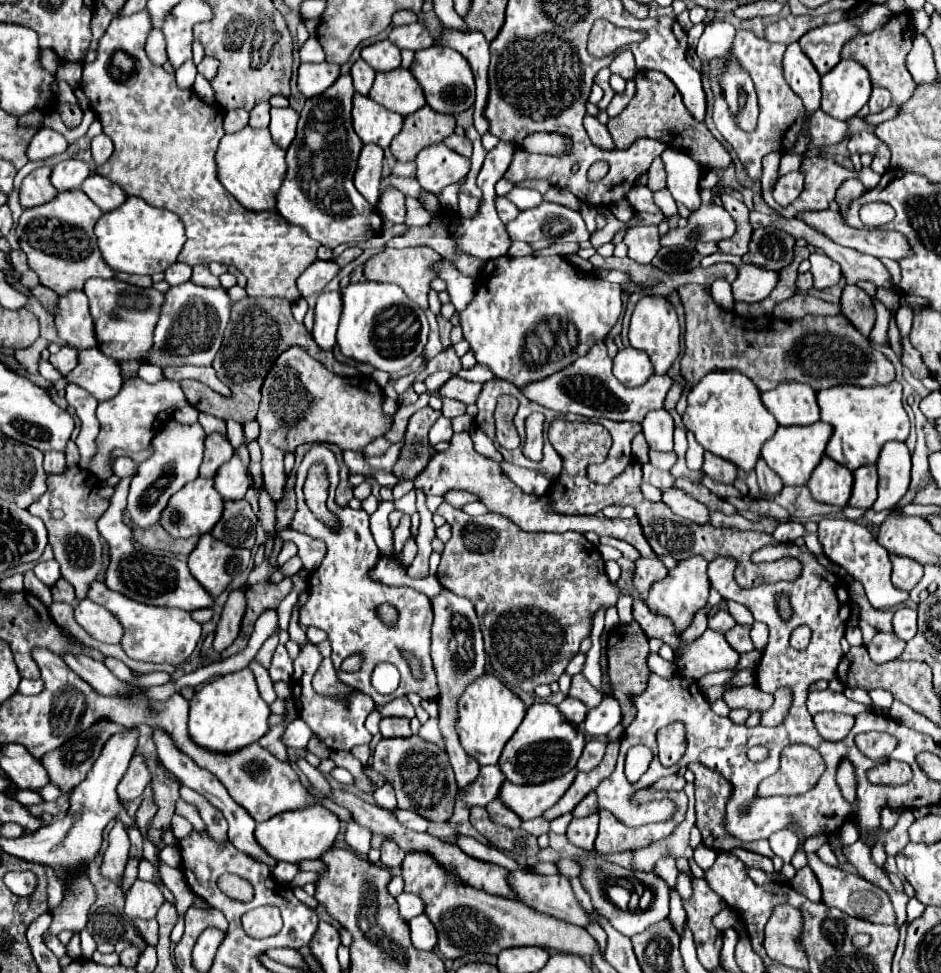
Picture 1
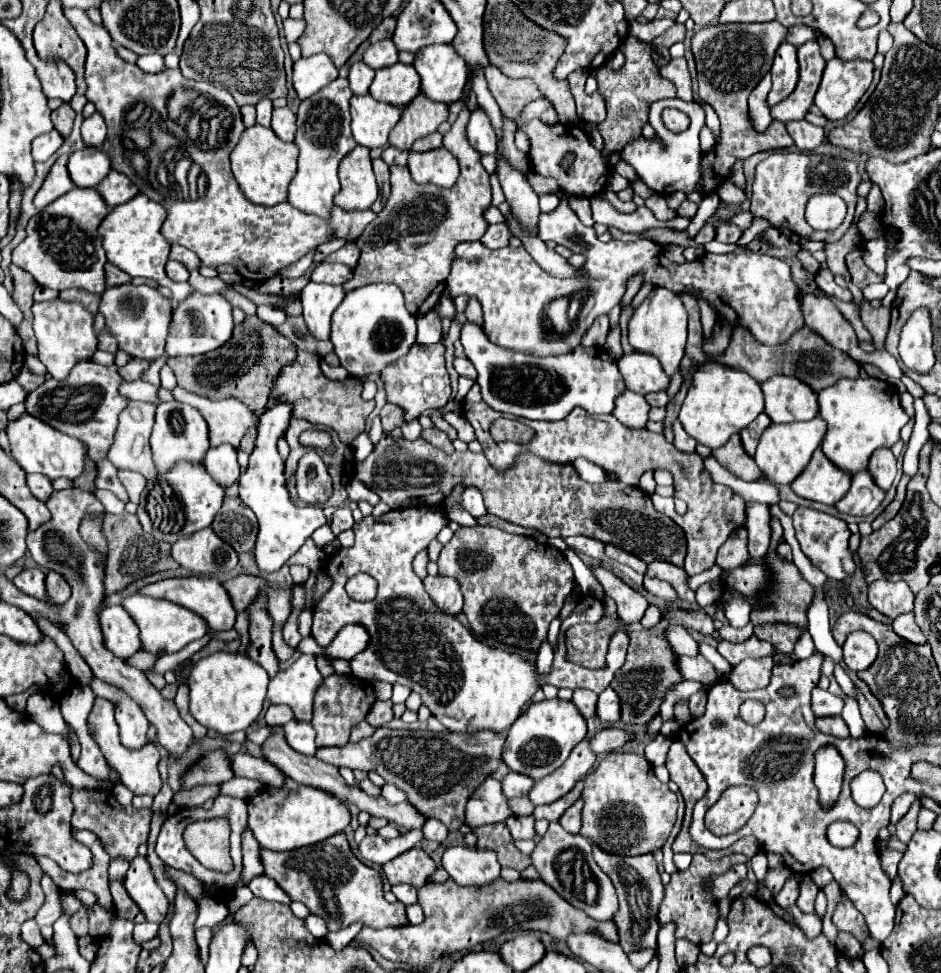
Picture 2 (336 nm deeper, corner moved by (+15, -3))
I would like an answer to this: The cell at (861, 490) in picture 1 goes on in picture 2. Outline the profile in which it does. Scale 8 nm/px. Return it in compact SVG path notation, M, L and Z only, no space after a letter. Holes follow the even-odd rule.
M860 471L852 477L850 491L834 507L838 509L838 513L866 517L882 503L884 495L886 491L872 481L872 475L868 471Z

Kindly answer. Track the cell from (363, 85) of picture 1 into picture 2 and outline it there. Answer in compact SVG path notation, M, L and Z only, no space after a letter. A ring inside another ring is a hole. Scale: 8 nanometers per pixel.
M358 61L350 67L348 81L350 81L350 89L354 91L354 95L366 95L372 79L374 79L374 69L368 67L364 61Z

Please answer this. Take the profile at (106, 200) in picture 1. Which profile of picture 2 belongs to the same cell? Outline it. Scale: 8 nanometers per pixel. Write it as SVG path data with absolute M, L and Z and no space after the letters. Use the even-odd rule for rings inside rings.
M110 171L104 177L104 181L98 185L98 191L110 209L120 203L126 203L138 195L136 185L124 173L118 173L118 171Z

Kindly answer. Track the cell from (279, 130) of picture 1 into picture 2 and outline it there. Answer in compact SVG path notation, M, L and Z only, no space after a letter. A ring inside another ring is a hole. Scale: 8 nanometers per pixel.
M288 107L274 109L274 113L272 113L272 129L282 141L294 141L296 115Z

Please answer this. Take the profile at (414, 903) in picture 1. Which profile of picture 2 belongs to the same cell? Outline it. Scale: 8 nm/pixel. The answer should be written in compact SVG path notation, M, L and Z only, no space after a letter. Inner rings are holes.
M400 883L400 885L394 885L392 887L392 893L398 897L398 901L402 901L404 905L412 905L416 903L416 893L418 889L414 885L408 885L408 883Z

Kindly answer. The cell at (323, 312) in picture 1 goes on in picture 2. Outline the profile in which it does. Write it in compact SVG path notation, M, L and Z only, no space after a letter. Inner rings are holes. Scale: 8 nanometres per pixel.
M310 281L302 291L302 317L316 339L330 339L330 317L344 299L342 285Z

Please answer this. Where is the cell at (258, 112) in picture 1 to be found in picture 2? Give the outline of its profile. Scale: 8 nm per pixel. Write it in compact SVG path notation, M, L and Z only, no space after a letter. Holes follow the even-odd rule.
M262 99L258 105L256 105L256 111L258 111L258 125L264 125L264 127L270 127L270 119L272 119L272 101L270 99Z

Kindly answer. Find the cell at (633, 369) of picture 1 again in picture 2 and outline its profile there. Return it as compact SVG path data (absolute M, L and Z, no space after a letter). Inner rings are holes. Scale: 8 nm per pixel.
M648 353L622 355L618 359L618 369L630 391L648 395L654 391L666 391L670 377L664 373L660 361Z

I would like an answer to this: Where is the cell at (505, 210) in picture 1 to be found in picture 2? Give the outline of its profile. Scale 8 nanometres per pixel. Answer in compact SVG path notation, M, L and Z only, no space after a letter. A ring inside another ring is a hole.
M500 223L500 225L490 225L484 237L480 239L480 243L488 249L502 249L508 245L508 239L510 239L510 231L506 223Z

